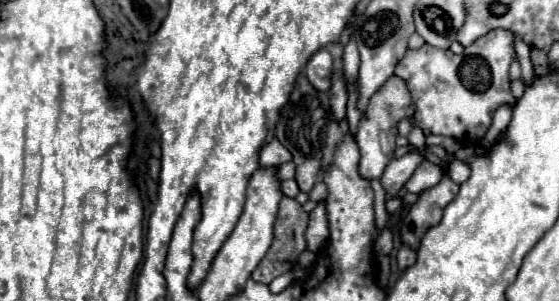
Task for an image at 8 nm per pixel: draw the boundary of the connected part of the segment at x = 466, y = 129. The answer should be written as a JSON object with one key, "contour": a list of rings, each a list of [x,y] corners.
{"contour":[[[491,30],[459,56],[451,50],[433,50],[429,44],[419,50],[407,50],[405,58],[395,66],[395,76],[407,84],[413,102],[413,120],[421,126],[423,134],[451,136],[467,146],[475,146],[485,138],[493,110],[517,104],[509,82],[509,66],[517,60],[513,40],[515,36],[509,30]]]}

